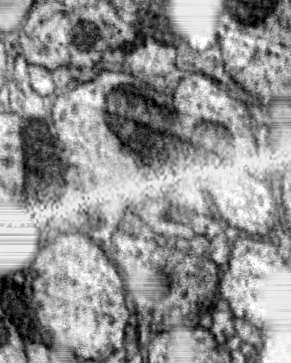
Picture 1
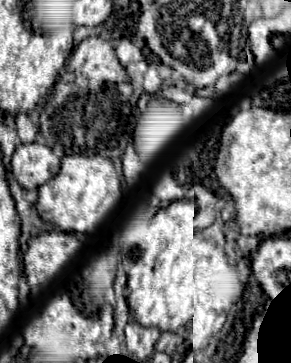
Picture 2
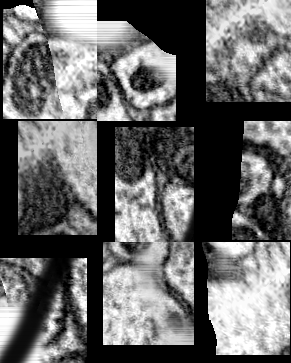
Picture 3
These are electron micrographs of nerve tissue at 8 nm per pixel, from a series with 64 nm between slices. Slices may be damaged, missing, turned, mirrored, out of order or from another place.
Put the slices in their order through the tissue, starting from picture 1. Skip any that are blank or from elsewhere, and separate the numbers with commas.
1, 3, 2

